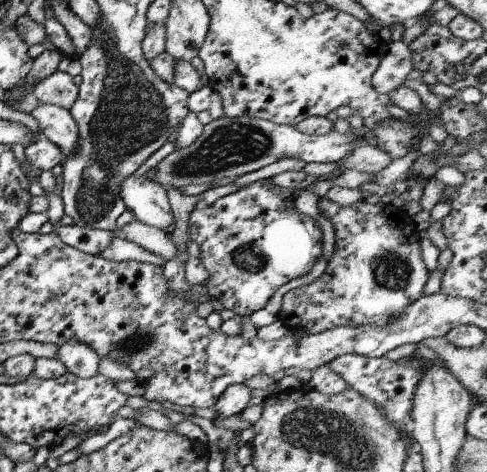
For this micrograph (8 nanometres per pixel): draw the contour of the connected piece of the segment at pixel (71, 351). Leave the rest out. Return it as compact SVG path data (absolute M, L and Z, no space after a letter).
M69 341L59 345L58 362L63 364L66 372L78 378L91 378L98 374L98 357L93 348L81 342Z

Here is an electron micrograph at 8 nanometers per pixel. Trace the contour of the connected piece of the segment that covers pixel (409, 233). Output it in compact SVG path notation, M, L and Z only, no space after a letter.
M324 196L316 199L315 204L316 216L319 219L326 218L333 227L333 252L318 278L283 294L279 319L289 331L314 335L339 326L384 325L422 295L421 290L429 273L419 253L420 236L412 217L393 208L391 204L381 204L380 201L369 204L361 200L343 206Z

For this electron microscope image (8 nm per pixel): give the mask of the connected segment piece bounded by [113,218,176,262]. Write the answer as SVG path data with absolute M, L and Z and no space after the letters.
M135 218L123 226L115 228L113 234L115 237L149 251L165 262L171 260L176 254L176 246L165 231L139 222Z

